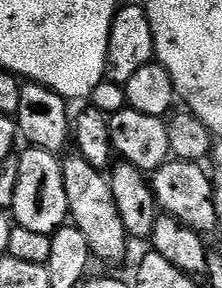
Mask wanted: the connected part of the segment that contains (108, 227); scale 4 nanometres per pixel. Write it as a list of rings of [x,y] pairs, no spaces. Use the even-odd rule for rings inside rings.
[[[79,153],[65,154],[60,168],[62,181],[66,185],[66,201],[71,226],[80,230],[90,245],[93,256],[104,263],[120,263],[128,255],[130,236],[122,217],[118,217],[118,205],[114,205],[114,193],[109,176],[104,171],[94,169]]]

